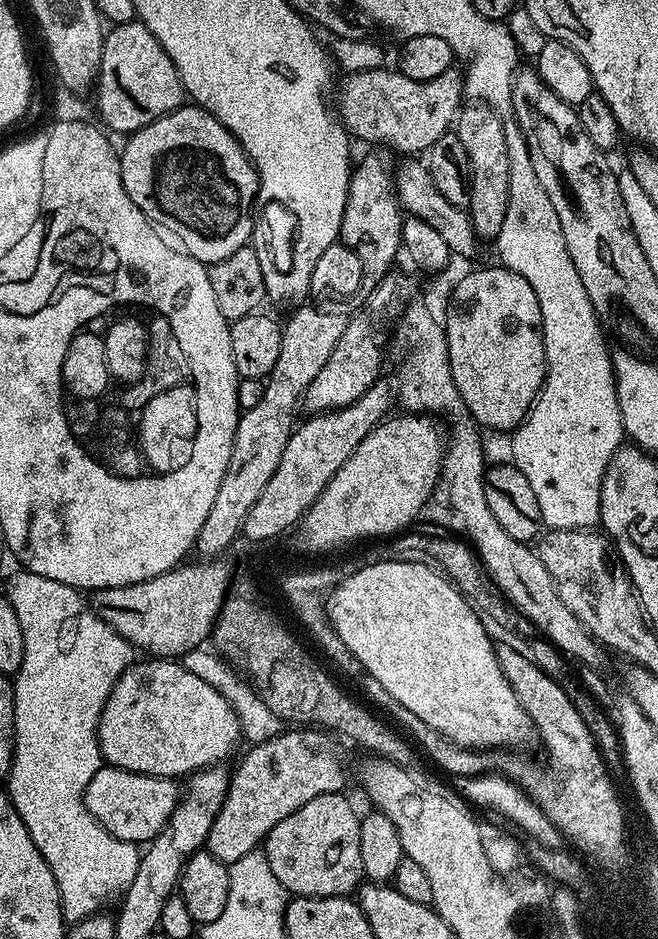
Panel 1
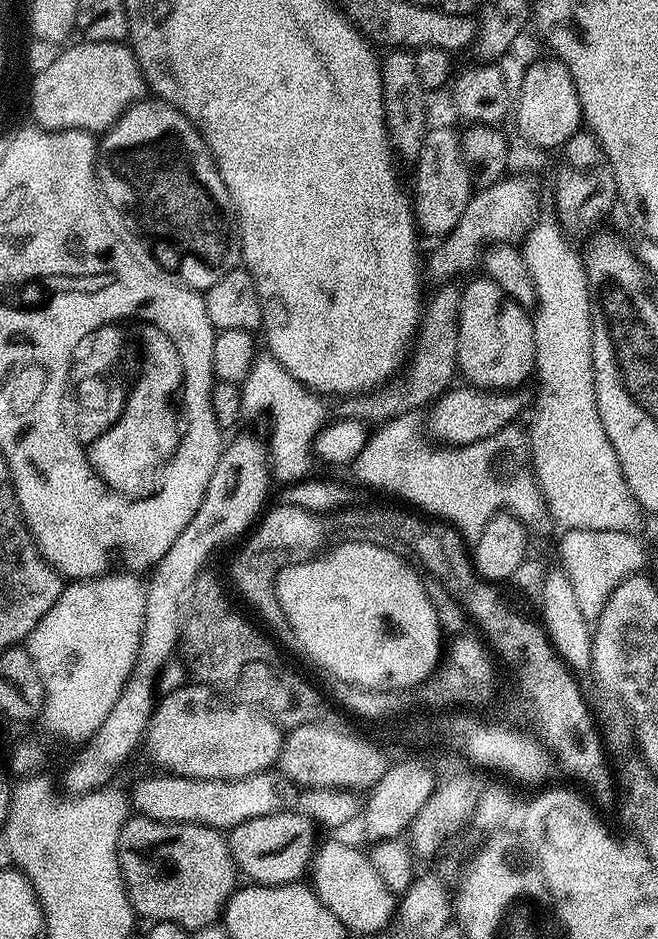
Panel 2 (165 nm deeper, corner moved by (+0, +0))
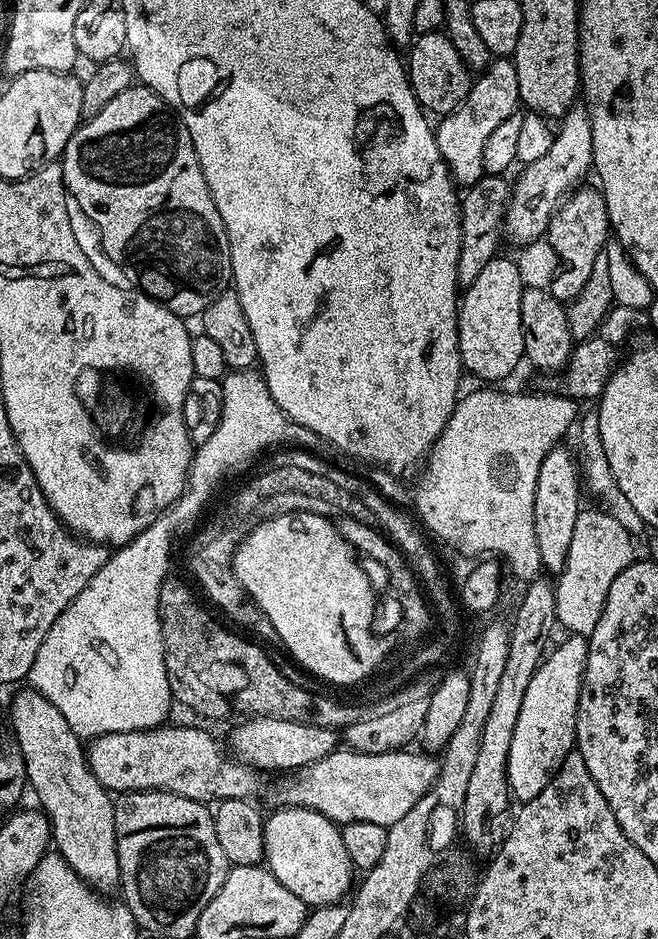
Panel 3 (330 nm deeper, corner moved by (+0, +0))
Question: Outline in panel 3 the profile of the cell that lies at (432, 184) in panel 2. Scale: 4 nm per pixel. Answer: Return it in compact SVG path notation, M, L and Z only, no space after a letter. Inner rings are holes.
M496 58L488 67L472 81L472 89L466 98L453 112L449 112L435 125L438 150L450 170L452 179L457 185L467 186L478 182L486 173L482 166L482 149L494 129L506 122L510 114L514 114L521 107L518 88L518 73L513 61L508 58Z

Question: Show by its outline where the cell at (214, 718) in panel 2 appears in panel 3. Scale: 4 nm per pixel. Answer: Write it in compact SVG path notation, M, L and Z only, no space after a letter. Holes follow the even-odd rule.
M258 716L245 720L248 721L238 725L232 732L231 755L240 763L251 764L253 768L264 774L267 774L268 771L280 771L280 774L284 774L289 770L305 768L307 764L313 764L315 760L326 758L338 748L337 733L331 728L315 728L269 716Z

